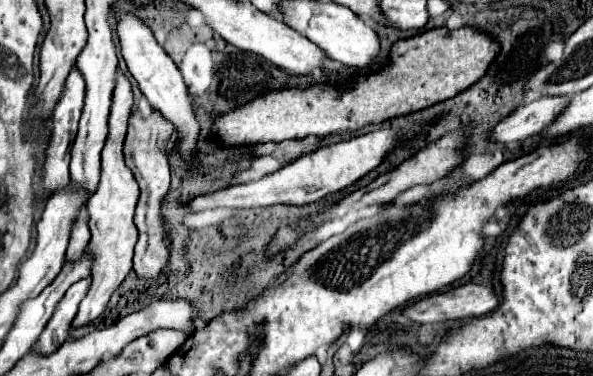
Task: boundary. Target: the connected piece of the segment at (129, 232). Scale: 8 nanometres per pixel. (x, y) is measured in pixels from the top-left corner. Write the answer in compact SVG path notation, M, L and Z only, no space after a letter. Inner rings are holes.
M120 73L118 83L114 89L114 99L112 99L112 109L110 109L110 133L106 139L106 145L102 149L102 177L96 193L88 199L88 213L90 213L90 255L92 255L92 269L90 269L90 287L86 291L86 297L80 303L78 315L74 317L72 329L90 325L94 319L98 319L114 289L124 281L124 277L132 271L132 257L134 257L134 245L138 241L138 231L134 229L134 209L138 203L138 185L134 181L134 175L124 163L124 139L126 139L126 125L128 117L132 113L132 89L130 81Z

